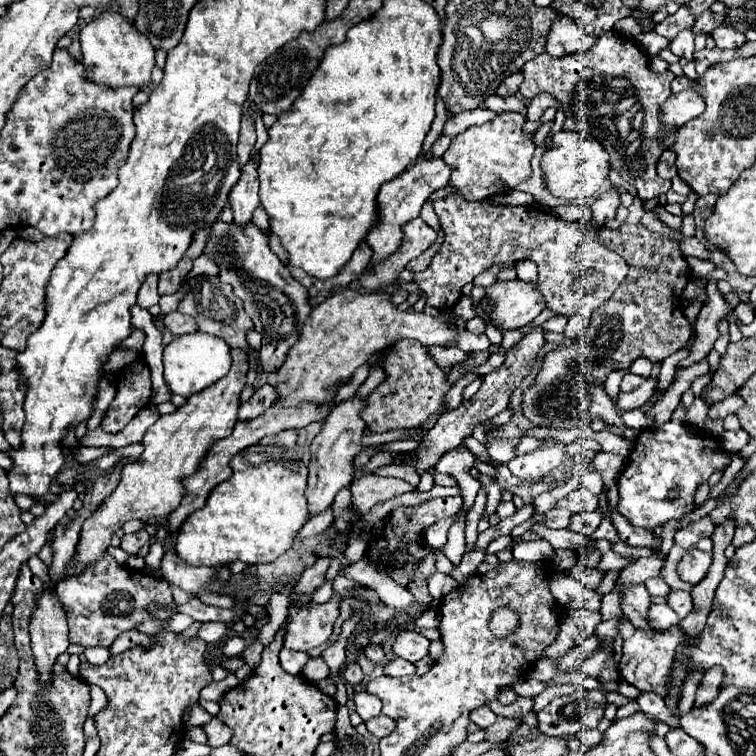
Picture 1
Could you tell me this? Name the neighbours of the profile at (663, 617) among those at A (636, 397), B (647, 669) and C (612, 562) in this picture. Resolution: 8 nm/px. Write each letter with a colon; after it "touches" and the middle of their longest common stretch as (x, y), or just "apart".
A: apart
B: touches (667, 628)
C: apart

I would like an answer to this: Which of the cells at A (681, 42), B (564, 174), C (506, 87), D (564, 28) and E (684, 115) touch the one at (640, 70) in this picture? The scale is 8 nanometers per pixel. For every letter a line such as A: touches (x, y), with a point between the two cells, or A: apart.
A: apart
B: touches (597, 141)
C: touches (521, 82)
D: touches (571, 53)
E: touches (664, 102)

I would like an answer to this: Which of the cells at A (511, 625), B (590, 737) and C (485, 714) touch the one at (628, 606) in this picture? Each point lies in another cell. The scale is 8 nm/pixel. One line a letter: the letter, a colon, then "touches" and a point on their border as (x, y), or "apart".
A: apart
B: apart
C: apart

